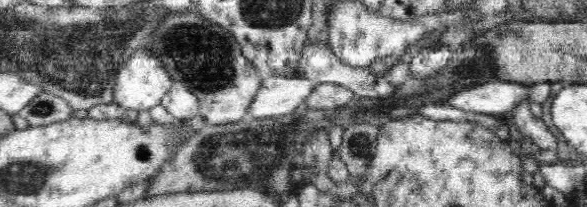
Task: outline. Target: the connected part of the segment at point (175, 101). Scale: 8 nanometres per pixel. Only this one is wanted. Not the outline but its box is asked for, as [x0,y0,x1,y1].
[160,82,200,119]

